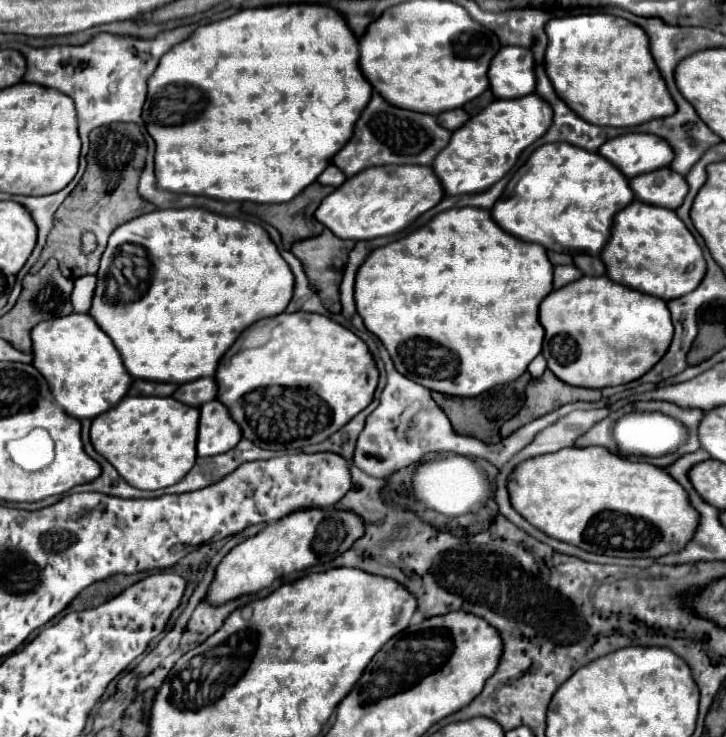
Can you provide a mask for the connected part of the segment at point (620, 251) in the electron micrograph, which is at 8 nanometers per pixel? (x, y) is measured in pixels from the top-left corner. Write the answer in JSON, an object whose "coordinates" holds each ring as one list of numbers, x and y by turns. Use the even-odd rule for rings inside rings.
{"coordinates":[[637,200,615,216,611,238,601,252,601,260,613,282,621,282,623,286,653,294,661,300,689,294,701,284,707,270,703,250,683,220,673,210,649,206]]}

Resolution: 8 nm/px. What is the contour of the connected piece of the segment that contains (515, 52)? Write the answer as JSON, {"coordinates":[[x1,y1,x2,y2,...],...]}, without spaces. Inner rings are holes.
{"coordinates":[[505,46,497,52,489,68,491,90,497,98,521,98,535,92,535,58,529,48]]}

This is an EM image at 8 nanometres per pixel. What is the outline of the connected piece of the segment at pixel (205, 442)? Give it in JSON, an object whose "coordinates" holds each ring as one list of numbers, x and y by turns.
{"coordinates":[[205,402,201,406,199,420,199,440,197,454,199,456,215,456,231,450,241,440,241,428,233,418,229,418,229,410,221,406,221,402]]}

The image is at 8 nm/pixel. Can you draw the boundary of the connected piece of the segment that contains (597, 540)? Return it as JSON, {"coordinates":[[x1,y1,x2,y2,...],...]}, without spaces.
{"coordinates":[[603,446,563,448,553,454,525,460,509,478,509,494,513,508,551,538,605,556,655,560,675,554,693,540,699,526,699,512,691,506,689,494,665,468,647,462,631,462]]}

